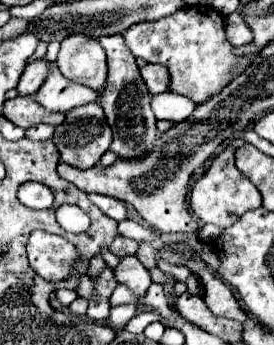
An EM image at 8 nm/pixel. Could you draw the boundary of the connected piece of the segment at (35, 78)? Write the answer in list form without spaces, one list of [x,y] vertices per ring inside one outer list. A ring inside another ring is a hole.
[[[36,59],[36,61],[28,63],[20,77],[20,83],[16,87],[18,95],[34,95],[48,75],[48,65],[50,63],[46,63],[44,59]]]

